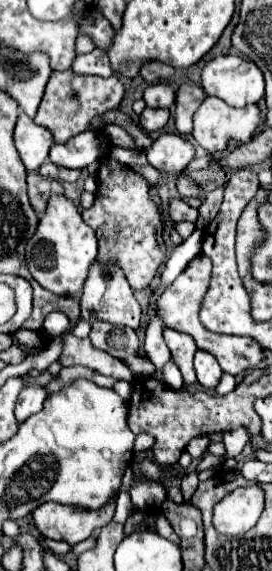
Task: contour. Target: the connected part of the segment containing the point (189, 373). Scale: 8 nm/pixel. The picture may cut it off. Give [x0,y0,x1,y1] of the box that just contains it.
[163,328,197,386]

